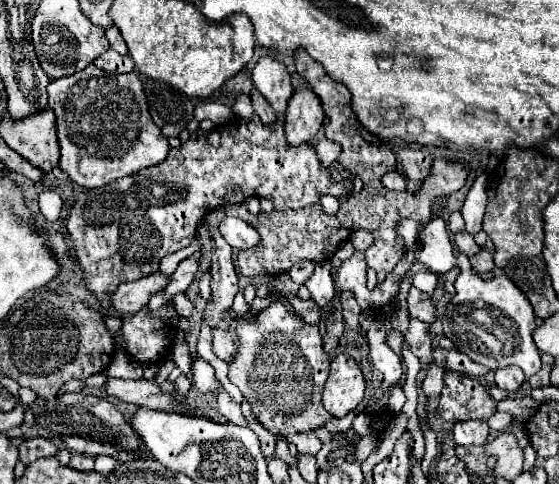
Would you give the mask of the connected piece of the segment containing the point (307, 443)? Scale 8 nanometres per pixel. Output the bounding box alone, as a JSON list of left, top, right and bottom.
[286,431,320,455]

